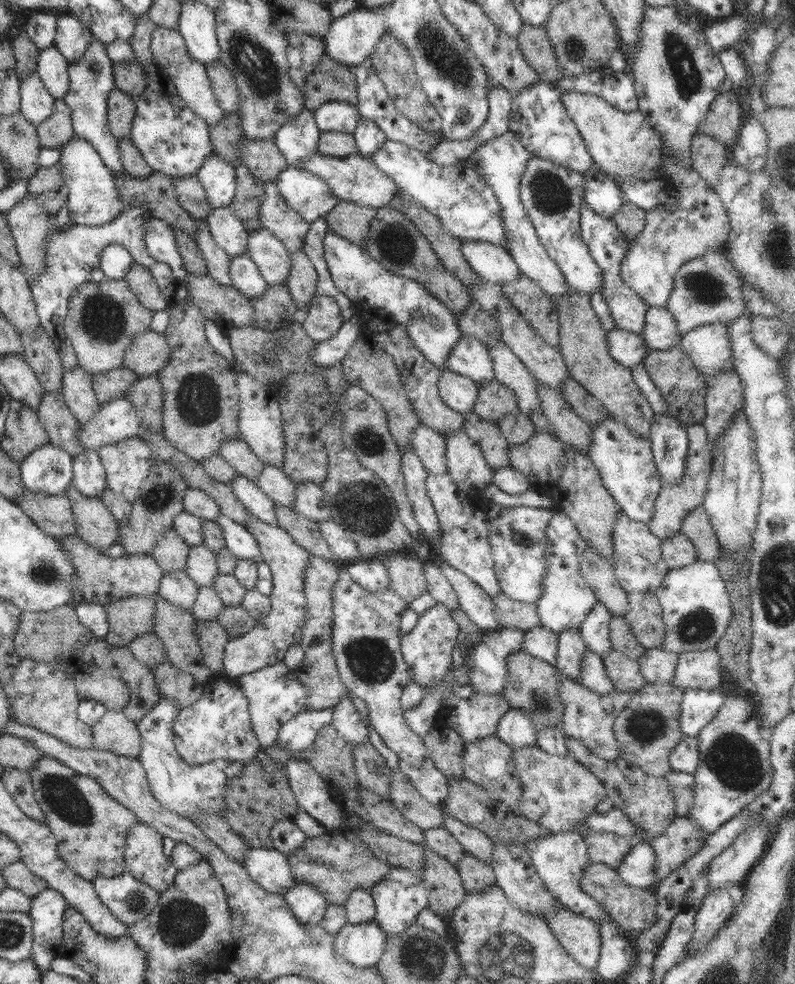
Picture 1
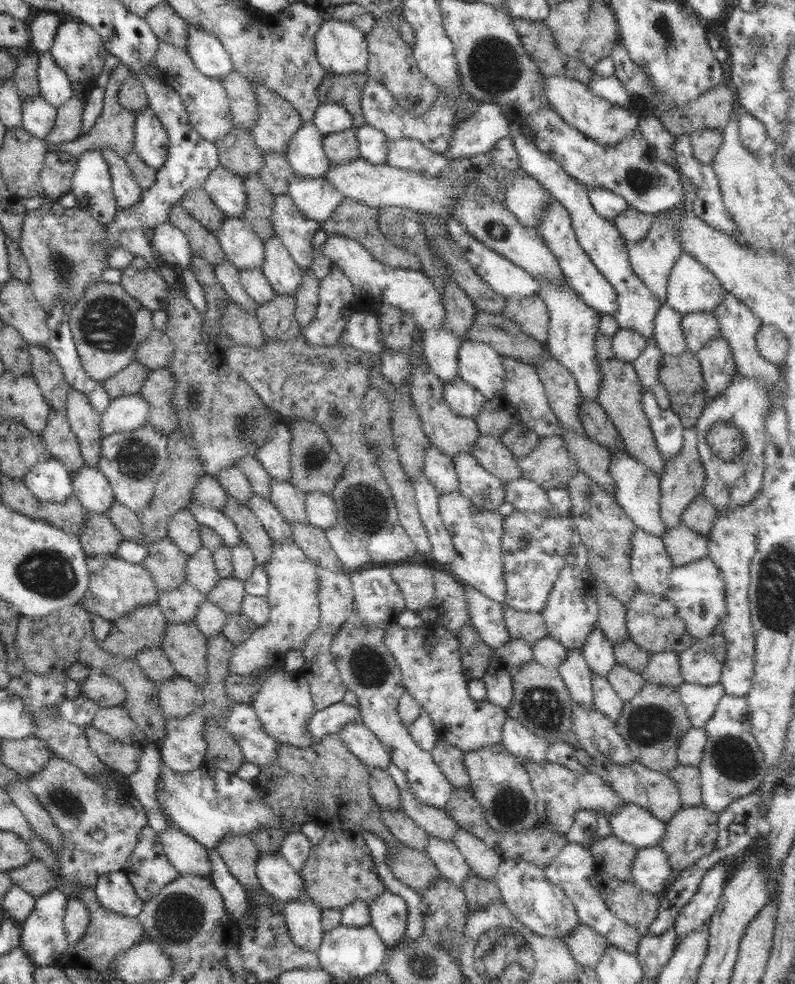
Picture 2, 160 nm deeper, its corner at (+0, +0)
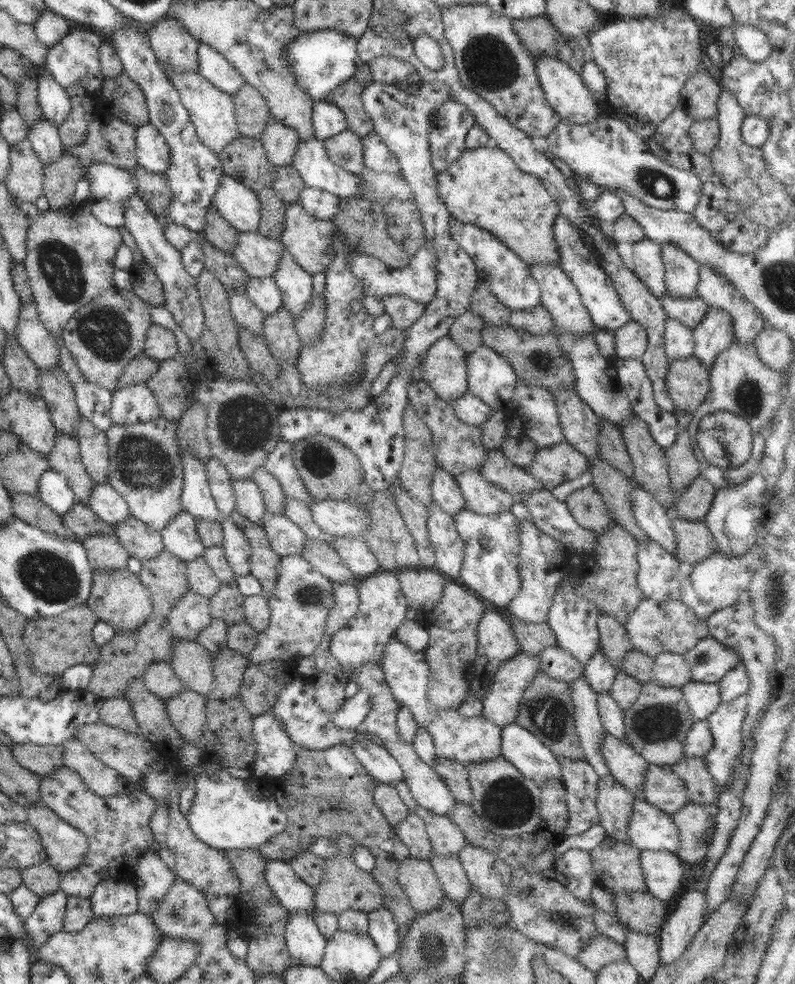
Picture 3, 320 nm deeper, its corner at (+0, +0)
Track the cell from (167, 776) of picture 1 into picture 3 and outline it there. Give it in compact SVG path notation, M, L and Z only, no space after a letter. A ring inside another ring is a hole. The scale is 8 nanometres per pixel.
M225 770L196 777L196 793L187 816L188 826L198 840L221 851L262 848L287 828L287 817L276 799L266 794L259 779L238 779Z

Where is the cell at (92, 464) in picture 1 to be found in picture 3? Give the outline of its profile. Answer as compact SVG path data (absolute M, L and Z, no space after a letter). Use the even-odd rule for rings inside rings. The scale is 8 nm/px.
M108 483L94 484L88 506L98 515L100 520L110 525L124 522L132 515L124 497L114 491Z

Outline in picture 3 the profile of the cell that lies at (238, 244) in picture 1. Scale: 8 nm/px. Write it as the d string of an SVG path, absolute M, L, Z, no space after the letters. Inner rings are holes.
M257 231L237 232L236 249L232 255L250 278L267 278L276 275L284 250L279 240L270 240Z

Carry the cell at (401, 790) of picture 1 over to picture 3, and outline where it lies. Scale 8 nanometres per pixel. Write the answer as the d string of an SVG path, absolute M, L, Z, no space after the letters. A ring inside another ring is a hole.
M422 808L414 809L414 814L420 816L424 822L435 854L446 856L447 854L458 854L467 843L460 828L446 816L439 816Z

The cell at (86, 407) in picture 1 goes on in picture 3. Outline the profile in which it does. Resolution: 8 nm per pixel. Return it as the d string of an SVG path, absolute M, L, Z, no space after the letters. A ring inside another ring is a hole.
M81 416L75 436L89 478L96 485L108 483L109 446L105 432Z

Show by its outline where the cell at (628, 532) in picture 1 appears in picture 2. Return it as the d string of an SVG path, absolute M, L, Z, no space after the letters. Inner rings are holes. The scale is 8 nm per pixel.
M635 527L631 538L631 573L638 590L654 596L665 596L673 562L661 537Z

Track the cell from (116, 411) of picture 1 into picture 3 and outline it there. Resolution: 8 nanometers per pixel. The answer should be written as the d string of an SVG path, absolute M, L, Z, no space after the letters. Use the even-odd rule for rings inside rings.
M131 384L112 390L113 424L147 423L160 416L158 401L146 384Z

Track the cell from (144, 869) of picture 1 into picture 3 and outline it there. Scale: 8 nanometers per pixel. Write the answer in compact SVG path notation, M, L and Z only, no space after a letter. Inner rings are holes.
M149 847L137 860L134 869L134 886L137 890L138 910L149 915L156 912L158 903L164 898L177 876Z

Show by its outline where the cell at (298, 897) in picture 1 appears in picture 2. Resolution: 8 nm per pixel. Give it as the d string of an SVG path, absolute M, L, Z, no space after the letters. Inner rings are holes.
M305 895L283 903L282 909L292 942L308 952L317 952L325 932L321 923L322 907Z

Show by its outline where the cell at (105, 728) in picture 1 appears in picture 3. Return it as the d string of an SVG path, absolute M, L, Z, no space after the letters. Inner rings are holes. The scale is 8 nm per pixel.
M124 697L105 699L100 706L99 722L128 733L140 733L132 708Z

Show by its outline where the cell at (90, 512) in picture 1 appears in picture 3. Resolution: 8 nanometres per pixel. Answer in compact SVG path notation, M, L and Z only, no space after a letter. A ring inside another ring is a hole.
M94 534L81 540L81 543L93 572L127 568L128 551L115 534Z

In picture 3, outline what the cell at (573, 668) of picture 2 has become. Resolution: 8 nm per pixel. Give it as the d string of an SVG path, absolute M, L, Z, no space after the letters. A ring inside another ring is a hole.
M584 674L569 685L575 726L584 760L592 766L599 778L604 778L611 772L600 754L600 743L605 729L602 727L597 708L597 693L592 691Z

